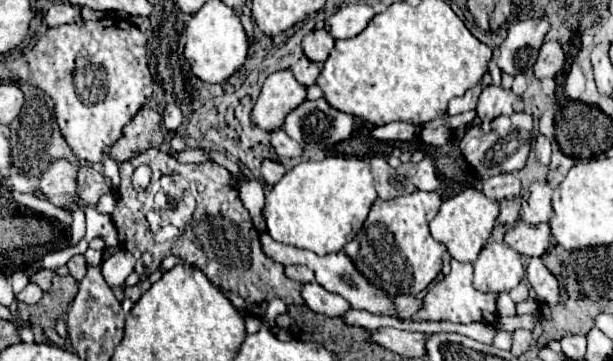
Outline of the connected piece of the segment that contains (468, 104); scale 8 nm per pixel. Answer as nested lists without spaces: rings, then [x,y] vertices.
[[[477,85],[477,87],[473,87],[473,89],[469,89],[465,95],[451,99],[451,101],[449,101],[447,113],[449,113],[449,115],[457,115],[457,113],[463,113],[463,111],[475,109],[475,107],[477,107],[477,99],[479,99],[481,89],[483,89],[483,87]]]

